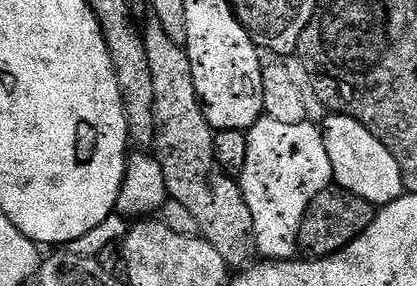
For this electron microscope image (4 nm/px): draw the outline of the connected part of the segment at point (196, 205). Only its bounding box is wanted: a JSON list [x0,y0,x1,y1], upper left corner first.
[141,18,258,270]

